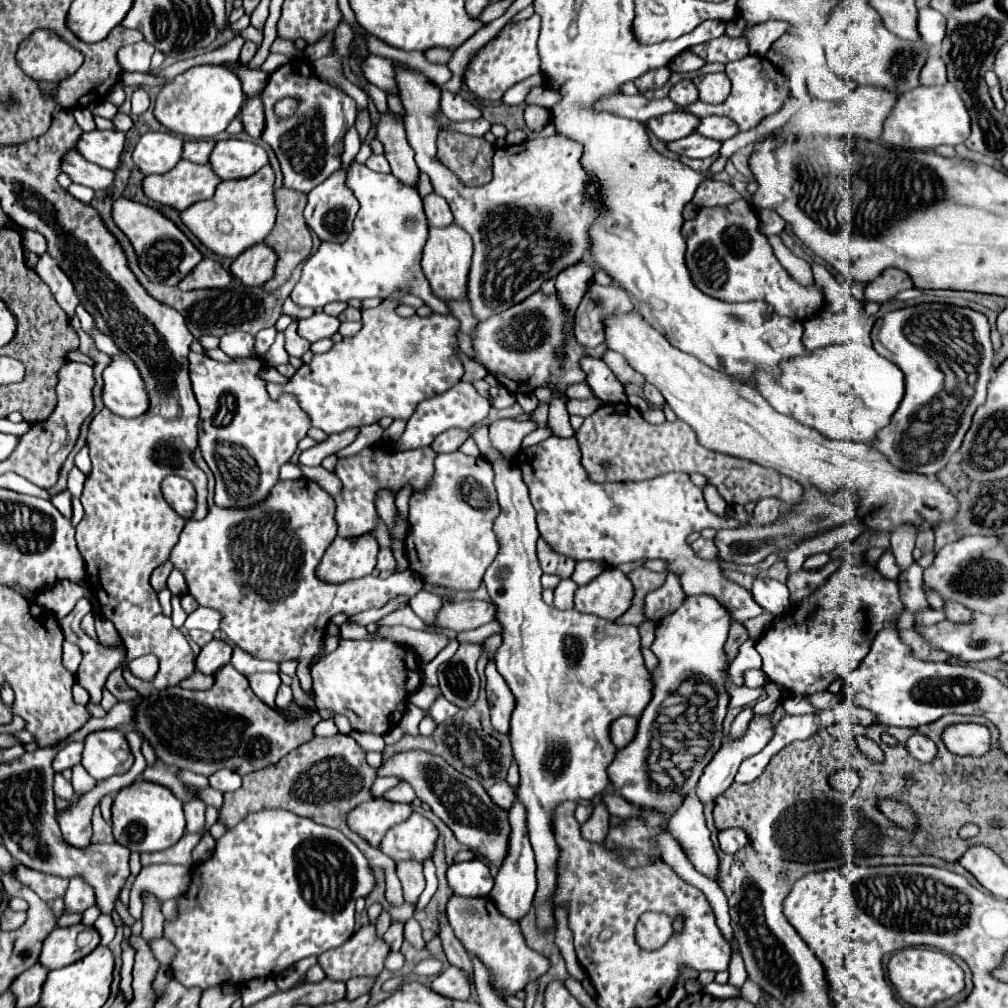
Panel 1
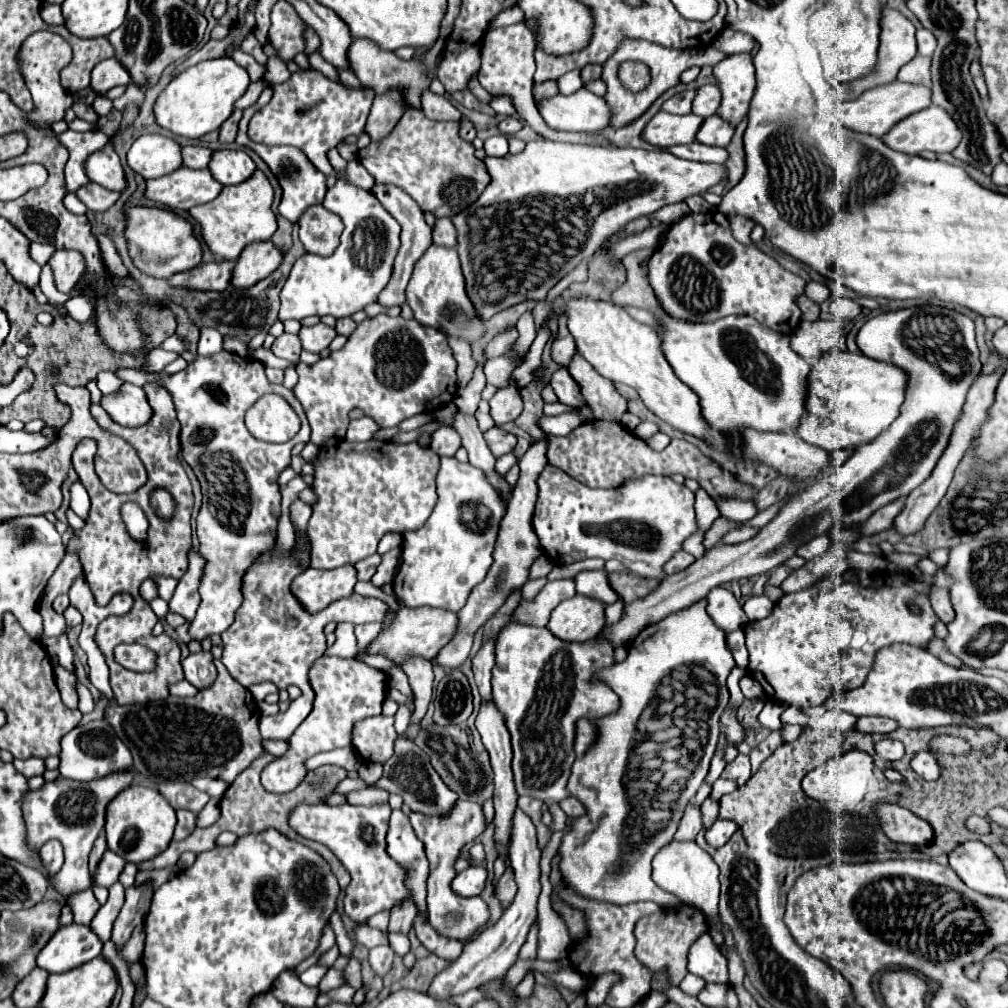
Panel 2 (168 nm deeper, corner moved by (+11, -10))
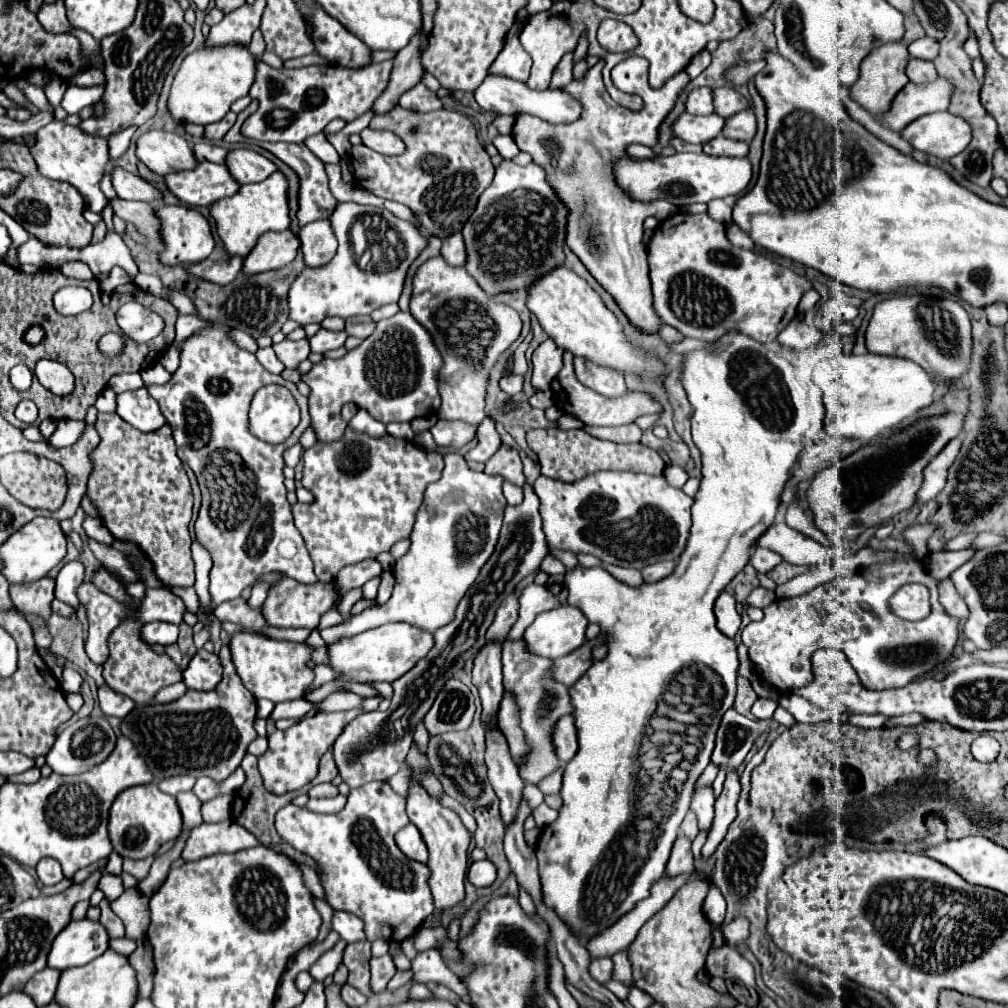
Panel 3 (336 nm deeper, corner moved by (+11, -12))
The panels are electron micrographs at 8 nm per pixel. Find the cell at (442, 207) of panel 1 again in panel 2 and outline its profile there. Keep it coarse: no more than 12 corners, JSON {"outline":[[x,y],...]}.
{"outline":[[448,217],[436,219],[432,241],[456,247],[456,229]]}

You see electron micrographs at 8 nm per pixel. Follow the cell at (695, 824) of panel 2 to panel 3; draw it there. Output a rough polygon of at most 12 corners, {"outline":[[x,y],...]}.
{"outline":[[674,841],[664,877],[686,875],[694,869],[690,841]]}

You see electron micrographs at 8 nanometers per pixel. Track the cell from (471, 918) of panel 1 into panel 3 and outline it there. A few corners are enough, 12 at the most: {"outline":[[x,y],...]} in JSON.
{"outline":[[412,783],[406,805],[422,833],[438,911],[464,899],[470,833]]}

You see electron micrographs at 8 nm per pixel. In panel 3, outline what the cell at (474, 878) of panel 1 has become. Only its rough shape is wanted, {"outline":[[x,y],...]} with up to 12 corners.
{"outline":[[474,861],[468,879],[476,887],[492,885],[496,867],[492,861]]}

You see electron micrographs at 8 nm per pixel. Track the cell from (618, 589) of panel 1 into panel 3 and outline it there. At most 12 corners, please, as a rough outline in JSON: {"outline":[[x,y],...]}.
{"outline":[[564,605],[540,613],[526,651],[558,659],[580,647],[588,619]]}

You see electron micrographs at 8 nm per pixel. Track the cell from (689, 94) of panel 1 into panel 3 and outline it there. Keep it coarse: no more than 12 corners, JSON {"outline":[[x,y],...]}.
{"outline":[[712,87],[692,89],[686,109],[714,113]]}

